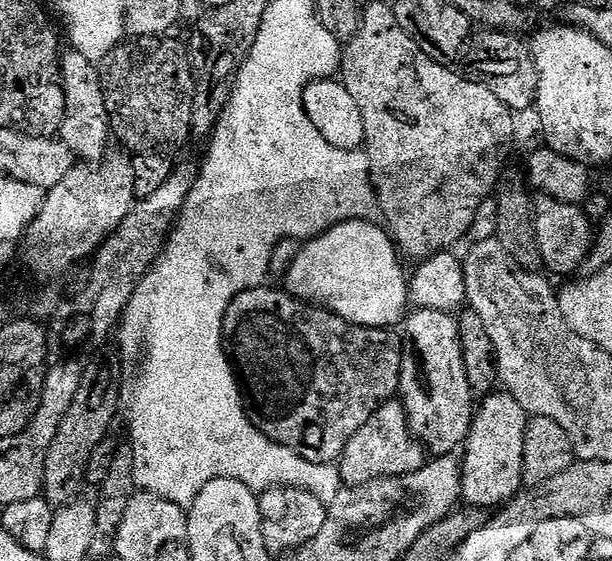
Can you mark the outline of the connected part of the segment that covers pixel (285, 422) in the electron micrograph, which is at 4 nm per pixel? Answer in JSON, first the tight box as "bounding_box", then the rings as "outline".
{"bounding_box":[222,286,402,465],"outline":[[[257,286],[249,288],[247,292],[238,294],[228,303],[228,308],[224,311],[224,327],[222,329],[222,340],[226,345],[227,355],[234,361],[237,373],[243,380],[242,388],[246,393],[247,399],[249,401],[252,399],[256,403],[253,408],[251,405],[250,419],[256,425],[257,430],[268,440],[273,440],[276,444],[281,444],[290,450],[294,450],[303,460],[308,460],[310,463],[331,465],[333,462],[339,461],[340,456],[343,454],[343,448],[349,442],[351,436],[362,429],[362,426],[366,426],[381,410],[382,405],[385,403],[383,400],[391,392],[393,395],[397,391],[400,358],[402,355],[401,349],[398,347],[397,341],[395,344],[387,336],[387,331],[384,328],[363,328],[357,324],[351,324],[343,320],[341,316],[335,316],[327,308],[313,306],[288,295],[287,291],[280,290],[280,292],[275,292],[274,289],[268,287]]]}

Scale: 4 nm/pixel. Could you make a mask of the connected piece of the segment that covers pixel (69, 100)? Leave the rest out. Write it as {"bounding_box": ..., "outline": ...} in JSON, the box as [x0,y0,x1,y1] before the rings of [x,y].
{"bounding_box":[58,49,111,159],"outline":[[[67,49],[61,55],[60,77],[64,92],[64,116],[60,124],[58,138],[79,159],[101,159],[108,150],[111,124],[105,108],[105,98],[101,92],[99,67],[82,57],[76,49]]]}

